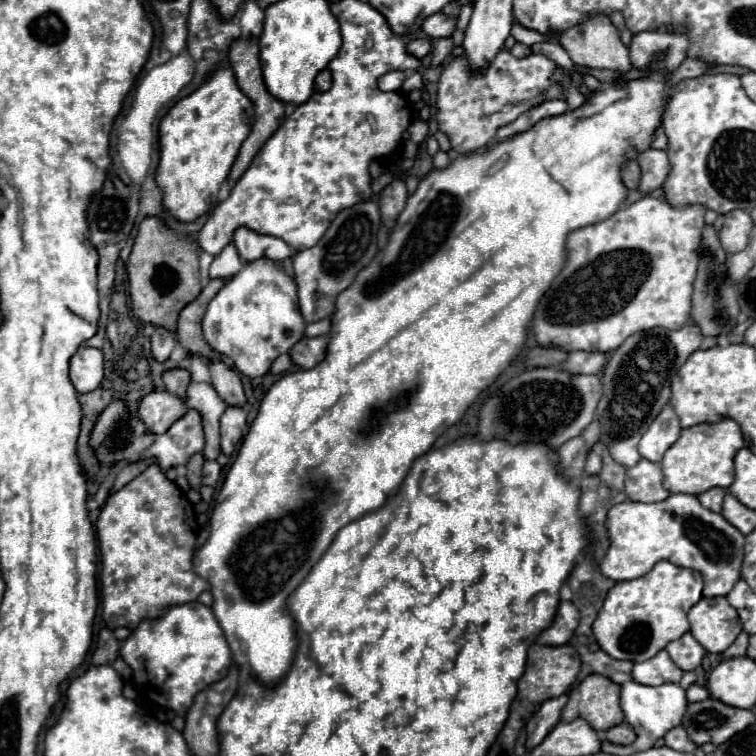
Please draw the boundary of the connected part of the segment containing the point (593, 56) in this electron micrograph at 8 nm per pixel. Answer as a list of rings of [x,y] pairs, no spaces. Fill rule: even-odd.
[[[593,16],[587,22],[583,22],[577,28],[561,32],[561,46],[567,50],[571,60],[577,66],[589,68],[589,70],[613,70],[613,72],[629,72],[631,62],[629,62],[629,50],[621,44],[617,28],[611,24],[607,16]]]

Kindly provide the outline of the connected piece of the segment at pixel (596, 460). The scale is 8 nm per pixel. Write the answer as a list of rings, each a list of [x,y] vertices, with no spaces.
[[[589,452],[587,462],[585,462],[585,472],[587,472],[589,476],[597,476],[599,470],[601,470],[601,458],[599,458],[599,454]]]

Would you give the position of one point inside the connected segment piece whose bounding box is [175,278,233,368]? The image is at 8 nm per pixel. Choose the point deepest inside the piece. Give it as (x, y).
(188, 334)

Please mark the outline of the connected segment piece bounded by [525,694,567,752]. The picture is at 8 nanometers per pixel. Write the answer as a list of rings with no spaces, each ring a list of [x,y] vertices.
[[[567,694],[551,698],[541,704],[537,714],[527,722],[527,752],[531,752],[549,732],[551,728],[561,720],[561,710],[567,704]]]

